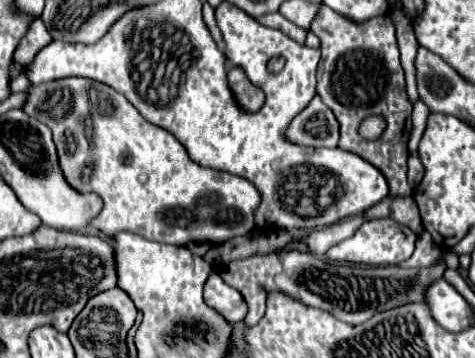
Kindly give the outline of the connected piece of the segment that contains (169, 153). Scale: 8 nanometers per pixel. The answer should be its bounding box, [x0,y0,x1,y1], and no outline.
[22,77,262,247]

